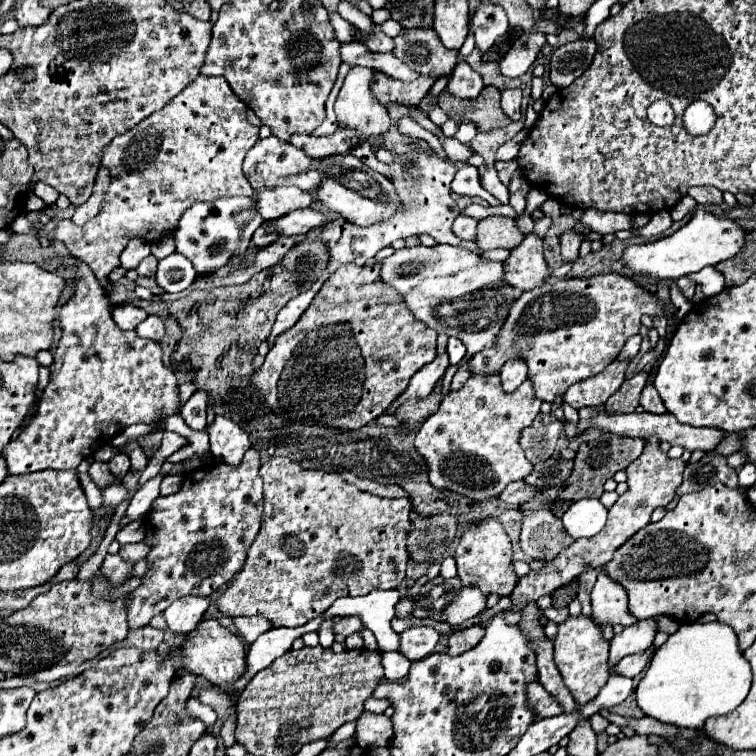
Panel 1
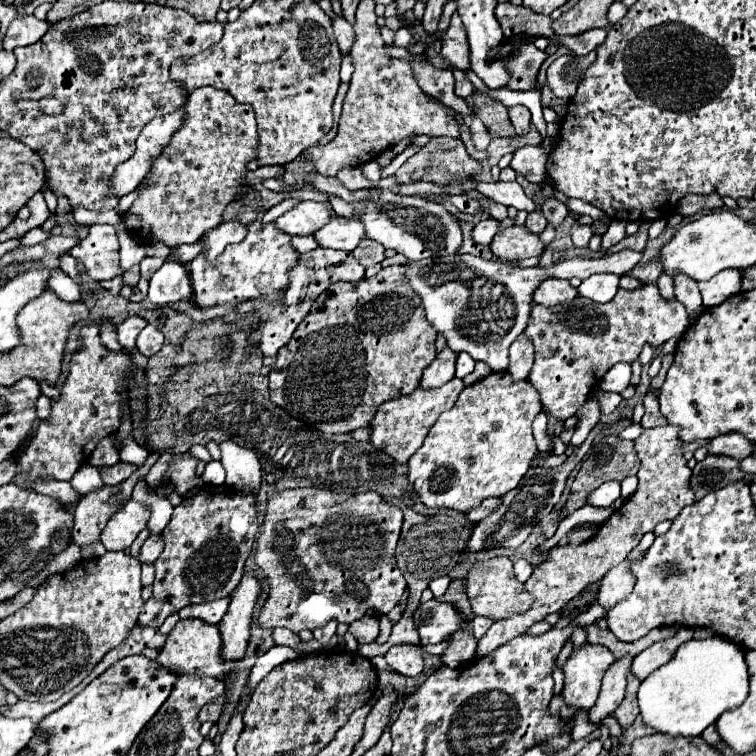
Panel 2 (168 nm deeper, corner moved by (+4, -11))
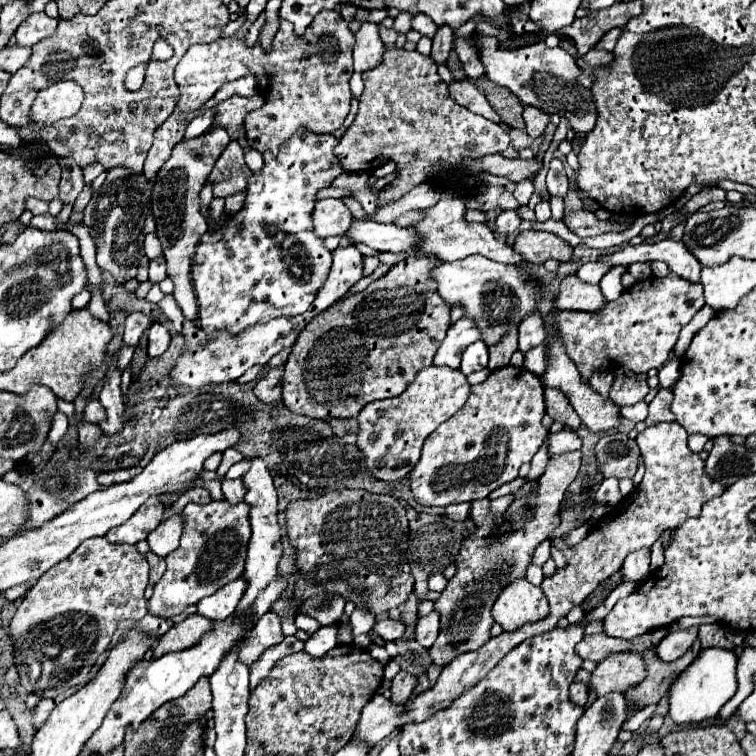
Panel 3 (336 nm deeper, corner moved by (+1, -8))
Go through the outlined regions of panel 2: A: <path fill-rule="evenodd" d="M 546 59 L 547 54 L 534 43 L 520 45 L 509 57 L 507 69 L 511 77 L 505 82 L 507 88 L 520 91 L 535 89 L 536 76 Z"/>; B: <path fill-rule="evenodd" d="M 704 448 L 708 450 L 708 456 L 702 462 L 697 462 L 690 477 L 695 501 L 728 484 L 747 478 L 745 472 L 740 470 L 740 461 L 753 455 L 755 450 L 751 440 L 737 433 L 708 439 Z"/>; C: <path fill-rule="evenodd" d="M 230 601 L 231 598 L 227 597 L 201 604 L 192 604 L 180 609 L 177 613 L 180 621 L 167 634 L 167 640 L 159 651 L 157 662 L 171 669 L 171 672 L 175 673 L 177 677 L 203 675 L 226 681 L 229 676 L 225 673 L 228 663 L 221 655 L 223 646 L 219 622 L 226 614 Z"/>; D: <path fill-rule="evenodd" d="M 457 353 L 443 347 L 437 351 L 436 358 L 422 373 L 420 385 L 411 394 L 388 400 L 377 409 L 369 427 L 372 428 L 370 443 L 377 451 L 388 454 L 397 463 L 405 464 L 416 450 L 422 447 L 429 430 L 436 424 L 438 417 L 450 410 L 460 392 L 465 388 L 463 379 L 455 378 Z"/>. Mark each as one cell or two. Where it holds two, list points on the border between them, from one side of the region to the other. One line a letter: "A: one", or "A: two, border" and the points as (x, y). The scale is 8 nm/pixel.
A: one
B: two, border (708, 454), (723, 454), (734, 457), (739, 461)
C: two, border (180, 619), (197, 617), (208, 623), (218, 625)
D: two, border (454, 378), (432, 389), (419, 387)

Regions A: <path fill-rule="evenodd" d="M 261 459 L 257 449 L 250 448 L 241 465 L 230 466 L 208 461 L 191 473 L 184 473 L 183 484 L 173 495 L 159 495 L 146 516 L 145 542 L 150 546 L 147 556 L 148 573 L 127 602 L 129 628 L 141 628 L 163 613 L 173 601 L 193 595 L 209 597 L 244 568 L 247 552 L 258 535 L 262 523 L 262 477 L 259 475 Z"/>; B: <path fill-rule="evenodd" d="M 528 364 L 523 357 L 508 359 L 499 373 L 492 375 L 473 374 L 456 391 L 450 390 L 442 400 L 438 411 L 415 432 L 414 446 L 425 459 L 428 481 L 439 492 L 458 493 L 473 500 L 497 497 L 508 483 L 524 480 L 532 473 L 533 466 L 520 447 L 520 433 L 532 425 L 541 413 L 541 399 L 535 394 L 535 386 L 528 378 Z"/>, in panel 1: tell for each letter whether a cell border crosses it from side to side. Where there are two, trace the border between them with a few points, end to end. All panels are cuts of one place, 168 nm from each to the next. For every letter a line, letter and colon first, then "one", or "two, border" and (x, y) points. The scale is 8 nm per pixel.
A: one
B: two, border (499, 373), (501, 386), (507, 392), (514, 390), (526, 379)

